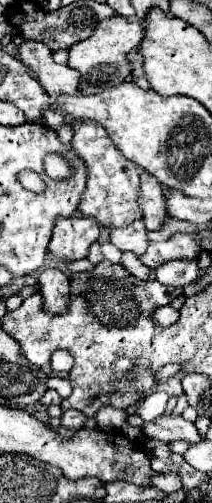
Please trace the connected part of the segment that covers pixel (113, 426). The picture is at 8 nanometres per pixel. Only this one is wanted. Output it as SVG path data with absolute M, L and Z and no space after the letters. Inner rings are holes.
M104 406L98 414L96 414L96 422L98 422L98 428L104 430L104 432L116 432L122 428L122 424L126 422L128 414L126 410L116 410L112 406Z

